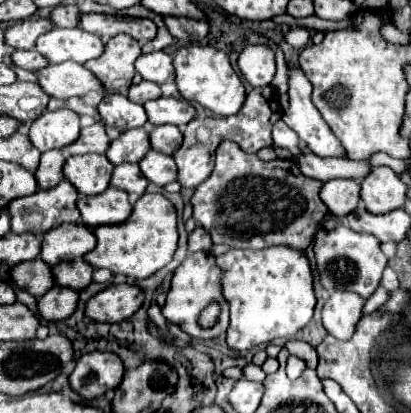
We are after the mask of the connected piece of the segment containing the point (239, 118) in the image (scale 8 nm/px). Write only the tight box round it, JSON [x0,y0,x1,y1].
[172,87,280,189]

